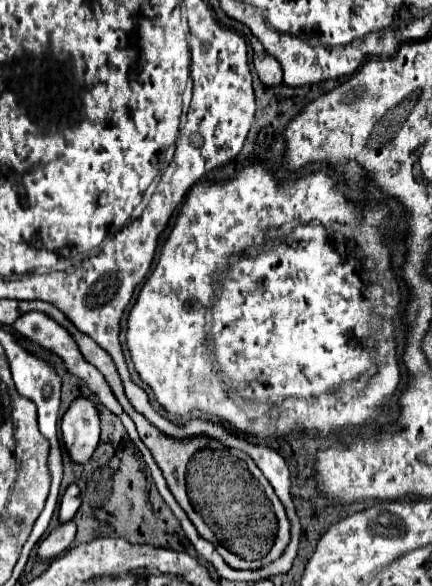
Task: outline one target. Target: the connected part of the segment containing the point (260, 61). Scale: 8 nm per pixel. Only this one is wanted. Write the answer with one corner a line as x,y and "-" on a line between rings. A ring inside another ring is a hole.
248,35
250,45
254,48
254,68
262,80
262,84
266,86
276,86
282,84
282,68
278,64
276,58
272,58
270,54
266,54
266,50
262,48
261,42
253,35

